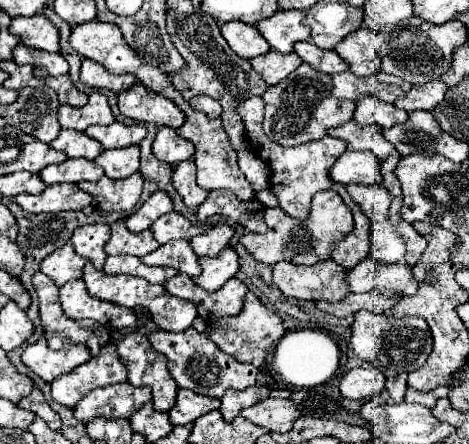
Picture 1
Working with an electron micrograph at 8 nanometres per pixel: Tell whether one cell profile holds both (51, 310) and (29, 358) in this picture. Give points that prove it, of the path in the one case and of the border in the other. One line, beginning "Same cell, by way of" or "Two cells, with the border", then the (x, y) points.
Two cells, with the border (44, 336), (47, 338), (48, 346), (51, 349), (61, 350), (66, 346), (85, 344), (90, 349), (90, 354), (94, 356)

